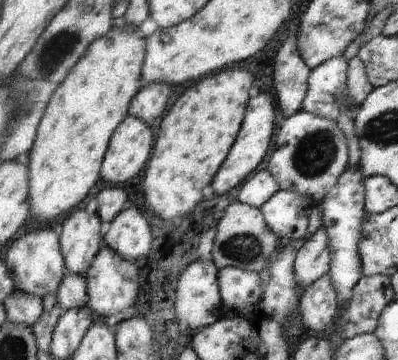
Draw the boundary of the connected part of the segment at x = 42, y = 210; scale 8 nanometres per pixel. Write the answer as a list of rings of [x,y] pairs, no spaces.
[[[112,28],[104,38],[98,38],[98,42],[94,40],[92,48],[88,48],[88,54],[80,58],[76,68],[72,68],[72,74],[58,86],[56,94],[52,94],[50,98],[48,110],[44,112],[44,118],[38,128],[36,142],[28,152],[30,154],[28,204],[30,214],[42,225],[50,226],[50,222],[68,214],[72,208],[78,208],[78,204],[88,196],[90,188],[101,178],[102,161],[112,132],[128,115],[130,101],[145,82],[140,78],[140,68],[144,62],[146,40],[138,36],[137,29]]]

